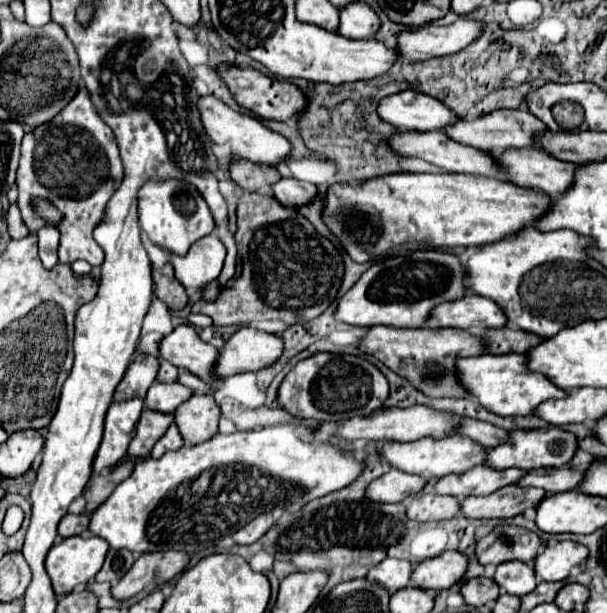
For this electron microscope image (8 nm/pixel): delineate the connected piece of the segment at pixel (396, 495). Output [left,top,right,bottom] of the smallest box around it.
[367,470,425,502]

